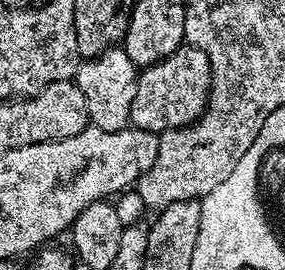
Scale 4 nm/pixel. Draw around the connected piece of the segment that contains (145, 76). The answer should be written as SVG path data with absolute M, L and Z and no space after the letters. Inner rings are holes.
M183 44L166 59L147 66L137 76L134 99L130 107L130 122L135 128L145 129L154 134L161 134L166 129L181 129L183 125L190 125L193 121L199 121L208 105L208 94L212 91L212 72L210 71L210 59L206 51L202 51L197 45Z

